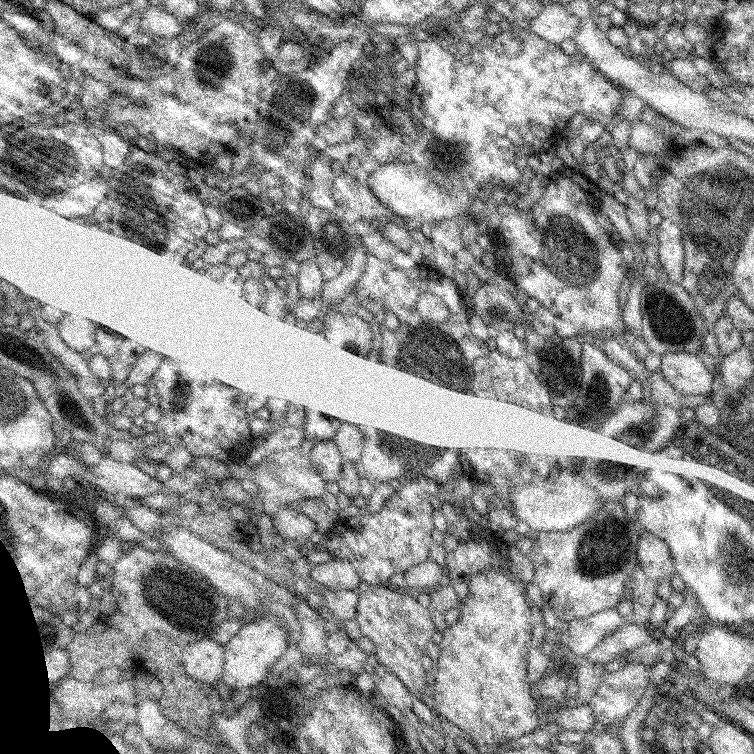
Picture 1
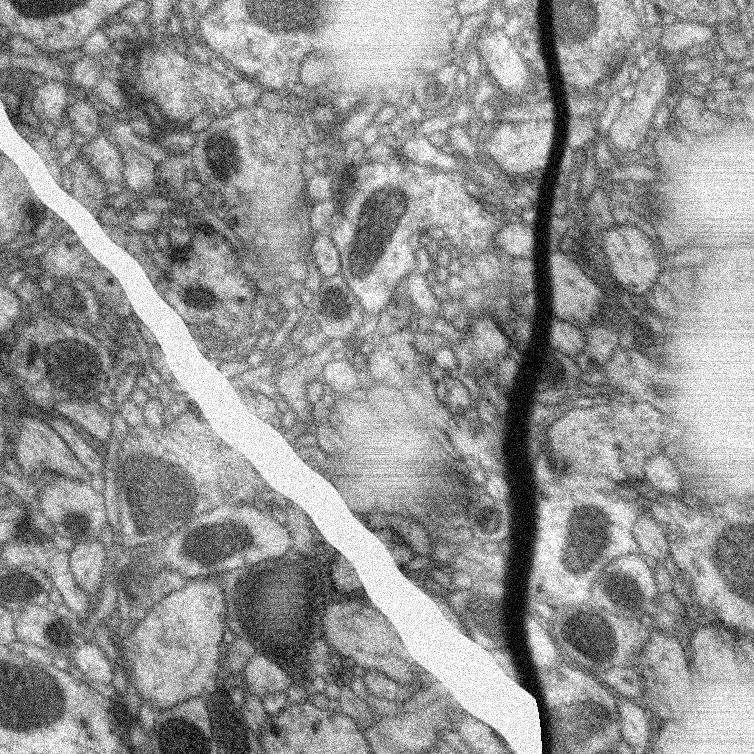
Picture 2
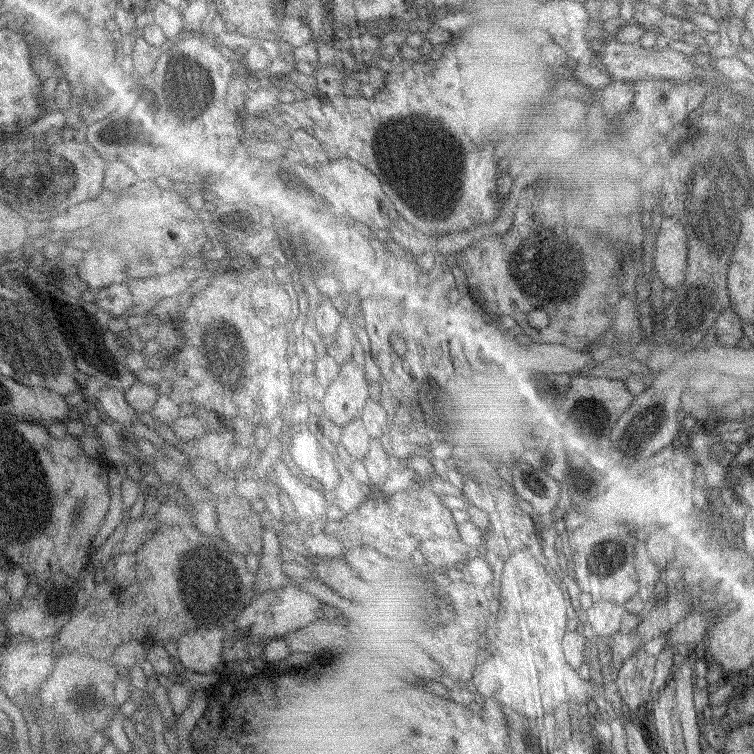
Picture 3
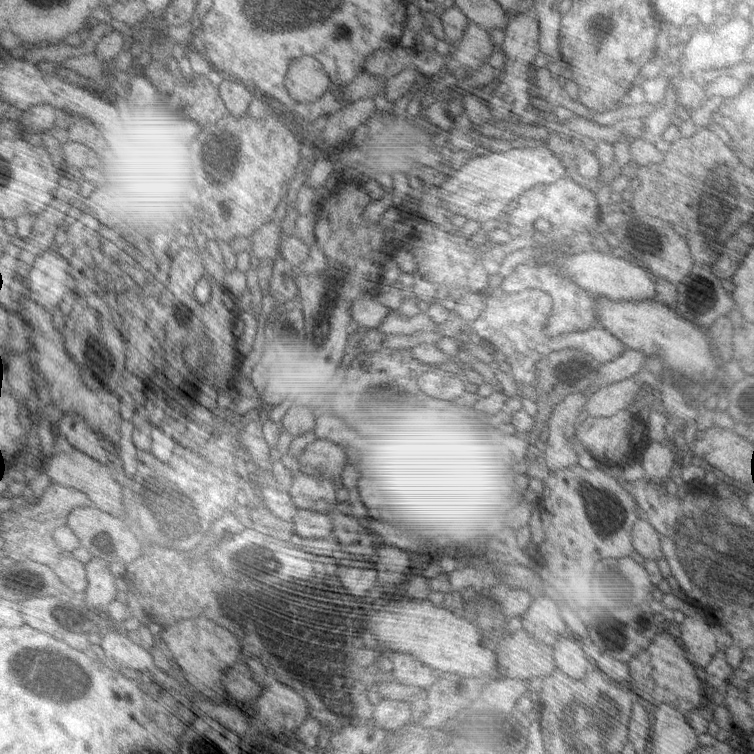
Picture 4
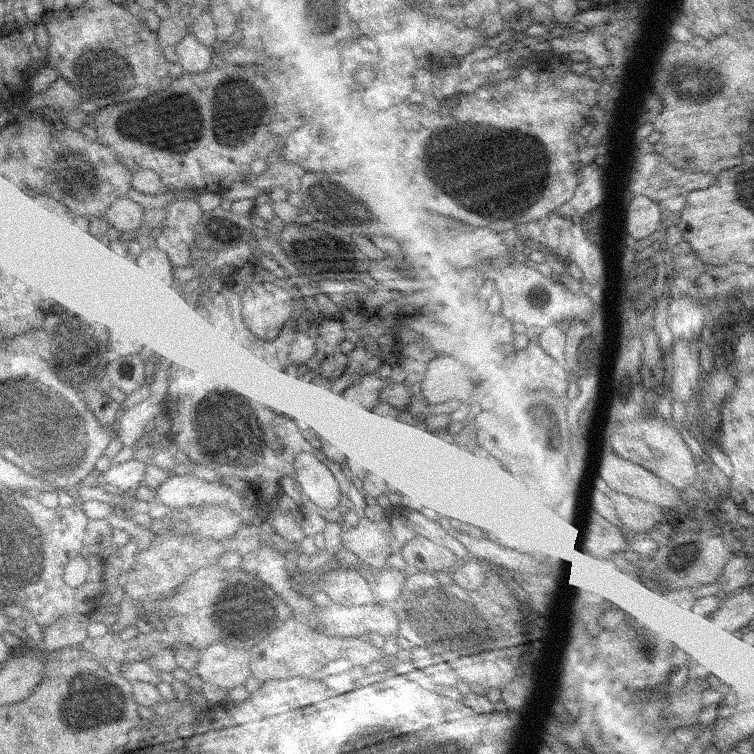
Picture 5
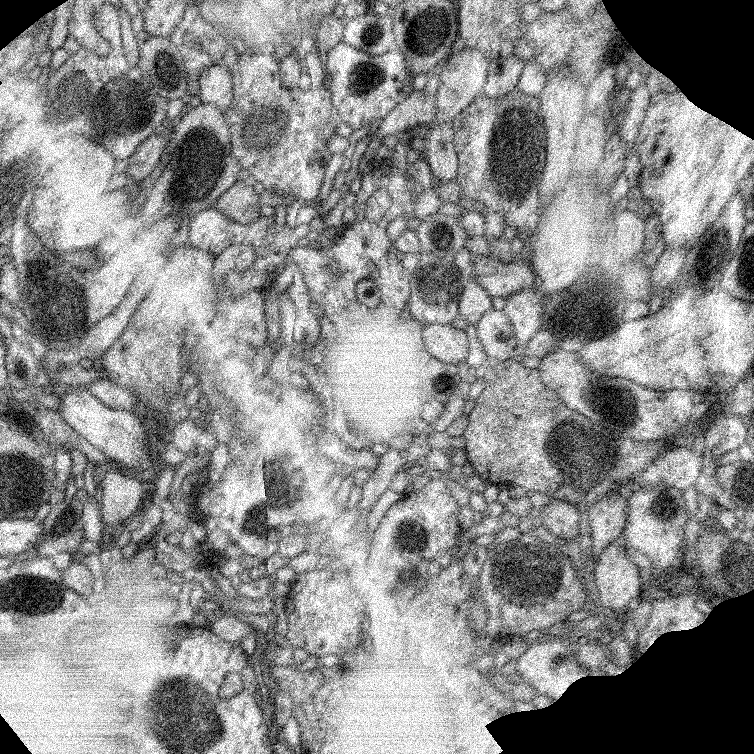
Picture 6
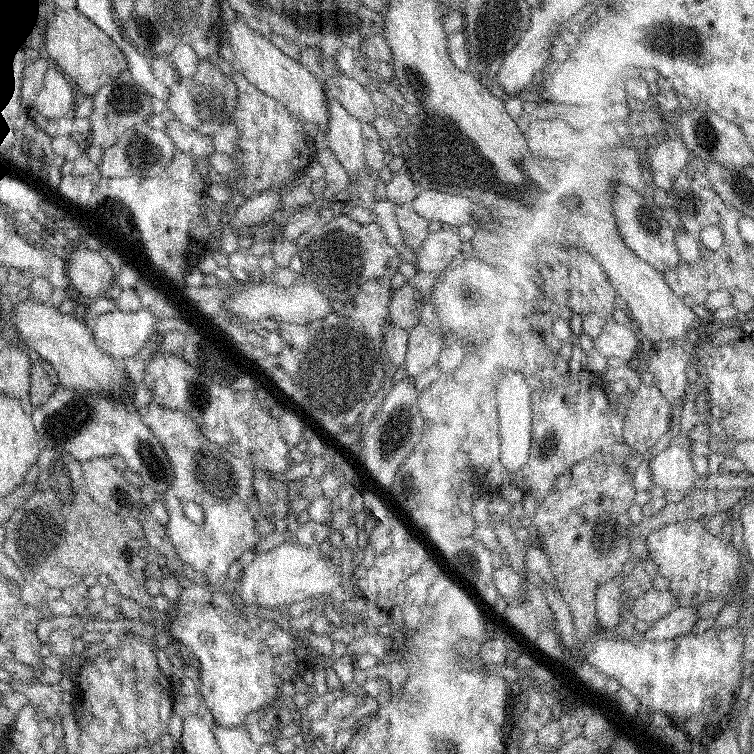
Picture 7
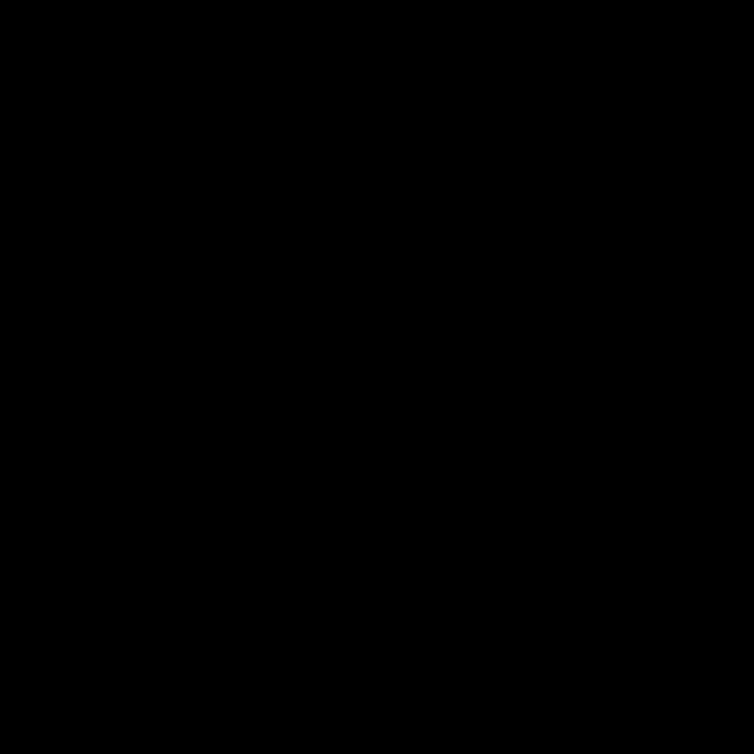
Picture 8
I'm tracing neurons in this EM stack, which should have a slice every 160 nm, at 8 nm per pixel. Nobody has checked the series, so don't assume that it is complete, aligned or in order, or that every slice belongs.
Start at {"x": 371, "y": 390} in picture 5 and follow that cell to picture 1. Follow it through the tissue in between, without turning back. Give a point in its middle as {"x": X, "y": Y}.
{"x": 348, "y": 338}

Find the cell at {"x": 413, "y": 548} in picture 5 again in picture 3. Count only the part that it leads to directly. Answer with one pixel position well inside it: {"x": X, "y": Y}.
{"x": 441, "y": 553}

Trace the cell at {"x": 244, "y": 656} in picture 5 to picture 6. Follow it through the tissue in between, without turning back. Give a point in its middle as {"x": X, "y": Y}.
{"x": 700, "y": 340}

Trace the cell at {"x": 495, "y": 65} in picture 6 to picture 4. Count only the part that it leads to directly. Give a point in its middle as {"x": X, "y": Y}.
{"x": 544, "y": 621}

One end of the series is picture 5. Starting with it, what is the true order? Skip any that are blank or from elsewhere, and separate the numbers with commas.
5, 3, 1, 7, 4, 2, 6

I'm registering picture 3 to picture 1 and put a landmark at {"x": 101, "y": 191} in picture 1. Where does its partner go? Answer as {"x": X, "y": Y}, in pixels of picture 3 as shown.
{"x": 89, "y": 209}

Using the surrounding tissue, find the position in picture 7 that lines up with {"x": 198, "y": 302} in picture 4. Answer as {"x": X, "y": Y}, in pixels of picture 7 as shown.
{"x": 523, "y": 475}

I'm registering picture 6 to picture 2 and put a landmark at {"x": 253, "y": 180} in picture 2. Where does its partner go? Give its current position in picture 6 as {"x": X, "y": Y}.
{"x": 331, "y": 594}

